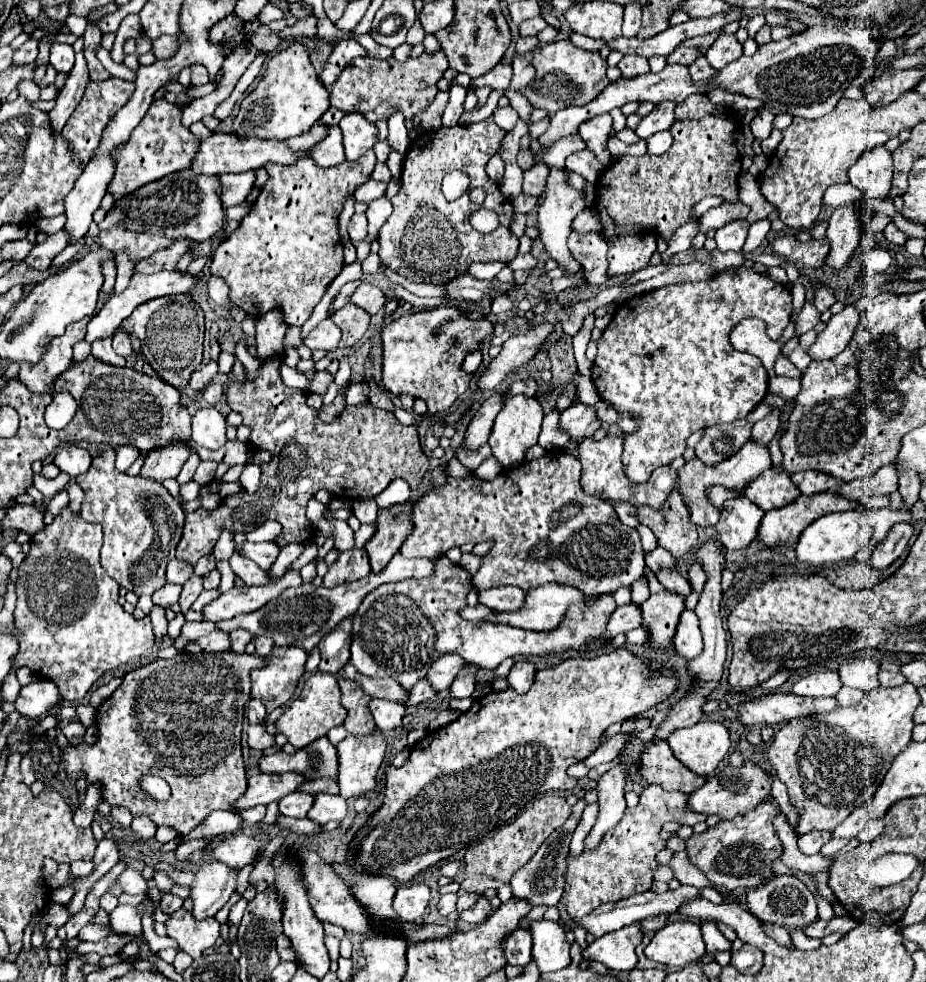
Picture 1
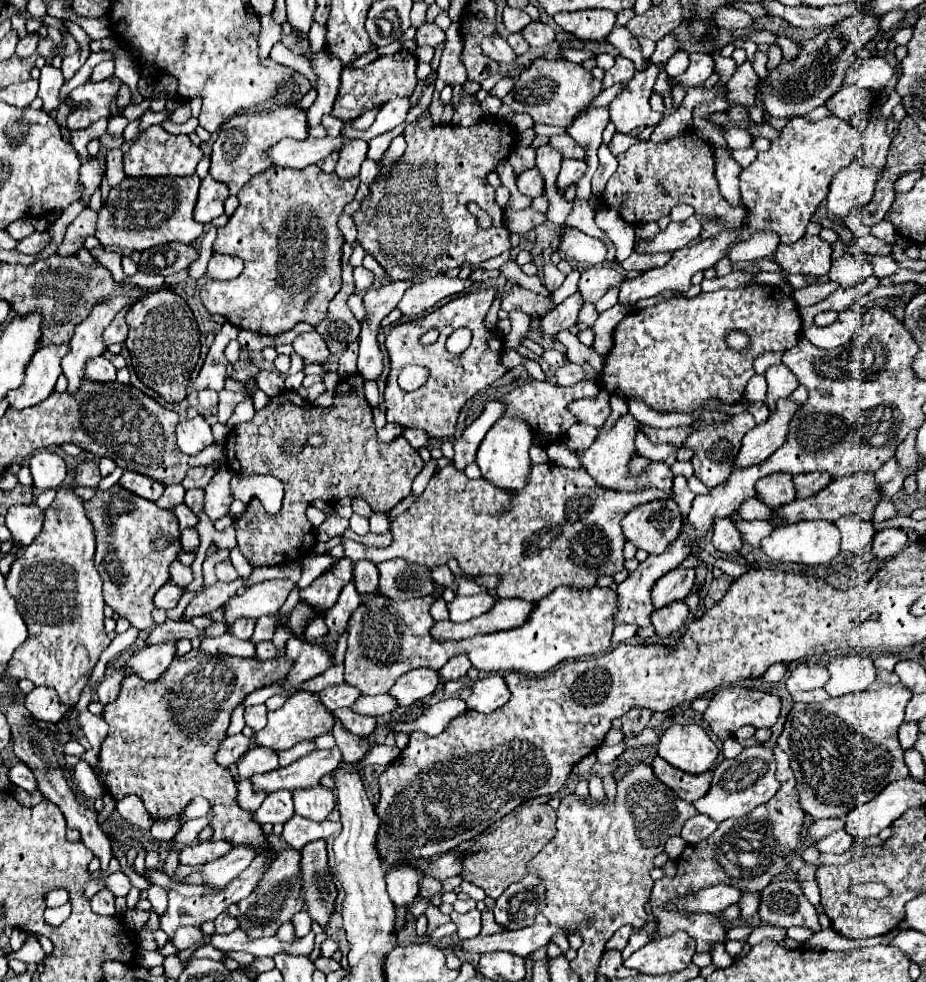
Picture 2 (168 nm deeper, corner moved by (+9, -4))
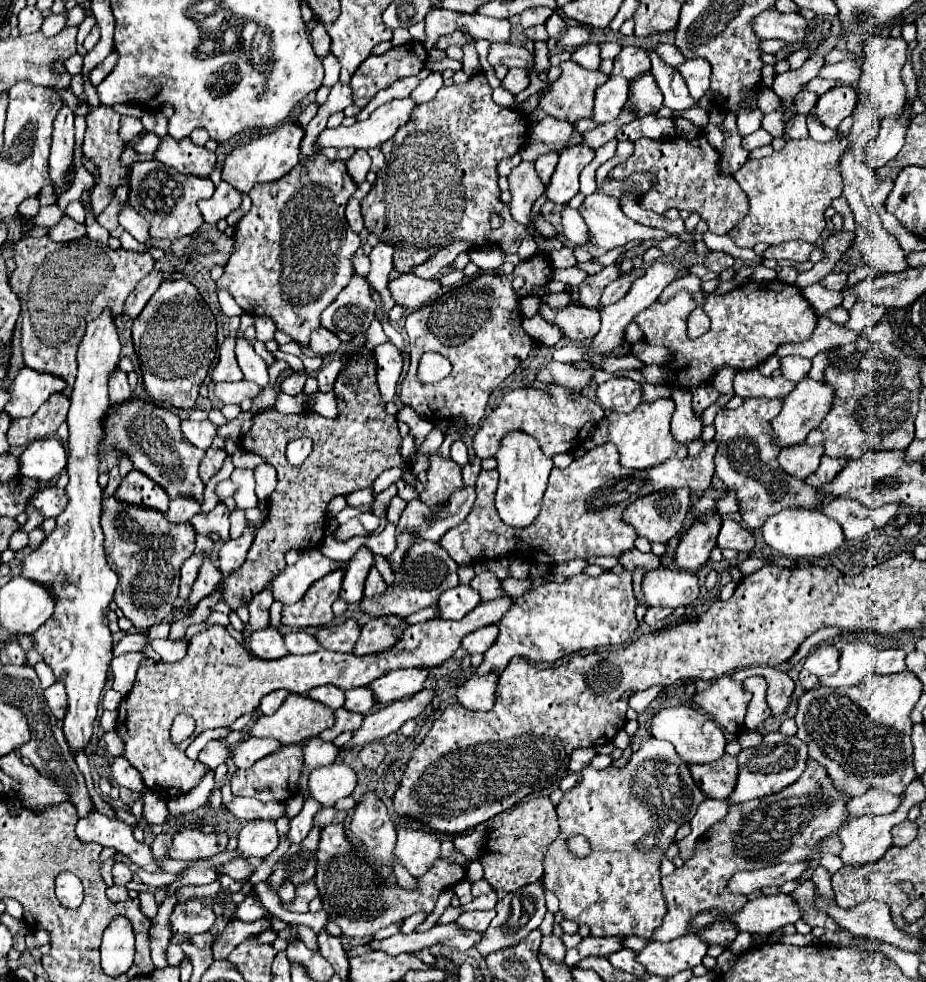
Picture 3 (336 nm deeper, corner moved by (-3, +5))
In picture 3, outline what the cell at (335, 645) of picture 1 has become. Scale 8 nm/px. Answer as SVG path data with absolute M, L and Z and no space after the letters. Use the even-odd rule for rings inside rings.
M361 546L355 556L349 560L343 576L343 586L341 586L341 598L345 602L359 602L363 598L363 584L367 580L367 574L373 566L375 554L369 550L369 546Z

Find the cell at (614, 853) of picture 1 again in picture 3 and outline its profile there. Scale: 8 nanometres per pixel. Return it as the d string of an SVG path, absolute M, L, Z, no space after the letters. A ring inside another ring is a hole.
M655 738L643 742L623 768L609 766L605 770L595 770L593 766L585 766L575 788L565 792L561 804L557 806L561 834L549 846L543 864L543 882L559 898L559 908L565 918L587 924L591 928L591 936L636 935L639 938L651 938L667 914L659 884L661 858L665 856L669 844L675 842L677 828L695 816L697 806L705 798L707 796L691 778L689 762L681 760L669 742ZM577 834L583 834L591 844L591 854L585 858L571 854L567 848L567 840Z

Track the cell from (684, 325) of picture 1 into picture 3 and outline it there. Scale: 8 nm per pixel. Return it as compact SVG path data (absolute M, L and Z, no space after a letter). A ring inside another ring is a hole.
M749 282L725 296L707 294L703 310L709 312L711 328L691 340L687 336L687 318L695 310L693 294L681 290L667 302L655 302L647 306L633 318L633 322L643 330L649 344L669 346L673 350L671 360L665 364L665 380L669 386L693 388L707 382L721 366L731 366L735 370L755 368L767 356L771 356L781 344L803 342L811 338L817 316L809 302L801 296L795 286L775 282Z

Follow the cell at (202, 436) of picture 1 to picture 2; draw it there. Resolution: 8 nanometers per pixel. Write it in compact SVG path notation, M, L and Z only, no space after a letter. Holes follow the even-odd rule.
M203 415L187 419L177 425L177 447L187 453L195 455L213 443L213 433L209 423Z

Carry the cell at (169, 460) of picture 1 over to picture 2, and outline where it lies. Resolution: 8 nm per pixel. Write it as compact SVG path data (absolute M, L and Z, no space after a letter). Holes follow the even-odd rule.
M125 471L123 477L119 479L119 485L133 491L139 497L145 497L149 501L157 501L163 493L163 483L153 483L151 479L145 479L143 475L137 475L133 471Z

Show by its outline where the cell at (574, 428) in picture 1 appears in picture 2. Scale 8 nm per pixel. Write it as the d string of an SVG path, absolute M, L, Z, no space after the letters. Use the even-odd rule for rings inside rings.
M601 391L595 399L579 399L579 401L569 403L569 411L573 413L573 417L579 423L587 423L587 425L601 429L601 425L605 423L605 419L611 413L609 397L611 395L607 391Z

